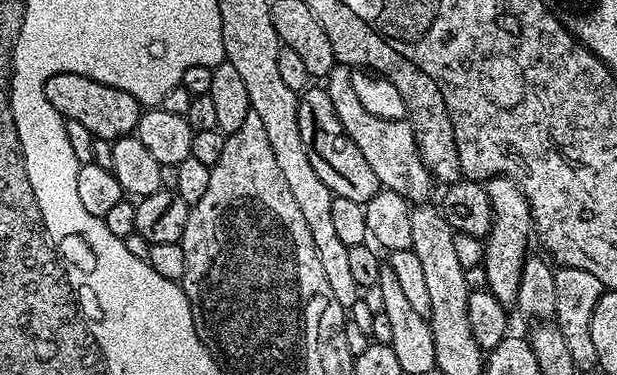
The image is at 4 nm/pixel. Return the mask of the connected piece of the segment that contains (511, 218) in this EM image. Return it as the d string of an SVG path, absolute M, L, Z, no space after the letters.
M504 176L488 179L484 183L493 209L493 223L489 235L483 239L485 243L485 261L487 289L506 308L512 307L519 296L519 276L525 263L531 242L533 217L529 211L529 202L518 188L517 182Z

